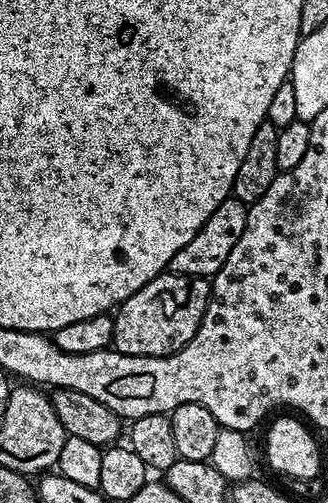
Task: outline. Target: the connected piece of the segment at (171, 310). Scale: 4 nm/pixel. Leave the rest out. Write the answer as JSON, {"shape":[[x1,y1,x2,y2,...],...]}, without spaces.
{"shape":[[164,272,131,295,113,317,112,348,132,357,166,357,178,353,195,335,209,306,211,285,204,277]]}

